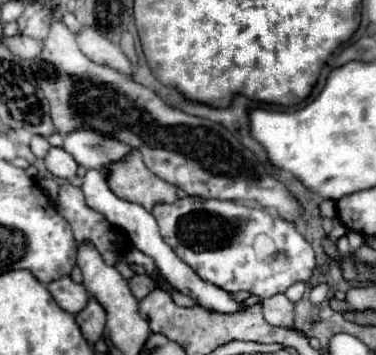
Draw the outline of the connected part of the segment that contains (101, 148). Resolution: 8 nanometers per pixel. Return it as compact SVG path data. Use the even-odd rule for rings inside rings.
M79 128L65 136L63 150L69 152L77 160L77 164L85 168L105 170L107 164L121 160L127 154L127 150L131 150L131 146L119 144L115 138L103 136L95 130Z

